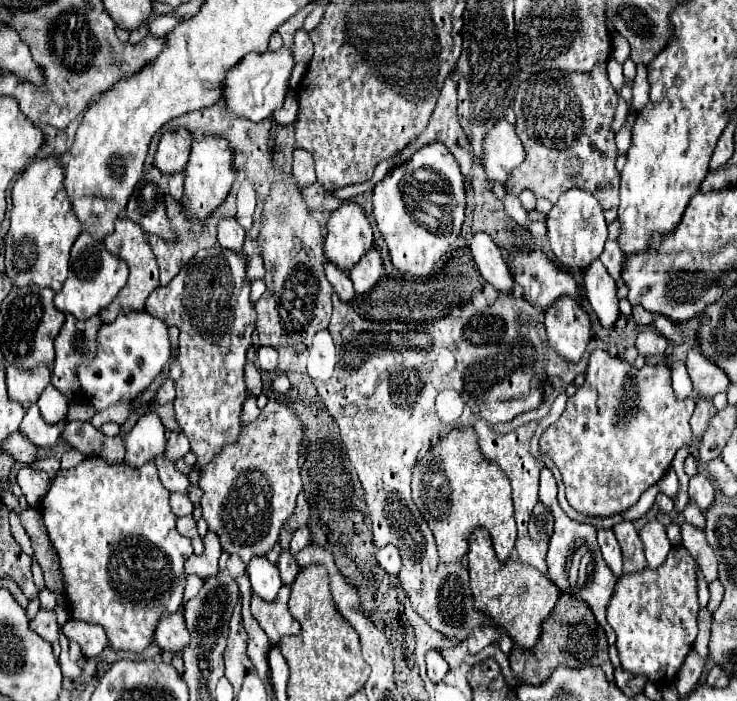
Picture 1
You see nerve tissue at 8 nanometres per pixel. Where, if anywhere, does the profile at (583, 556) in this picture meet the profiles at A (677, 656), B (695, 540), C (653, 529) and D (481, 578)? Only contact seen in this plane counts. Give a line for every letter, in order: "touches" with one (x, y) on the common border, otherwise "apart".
A: touches (606, 612)
B: apart
C: apart
D: touches (554, 583)

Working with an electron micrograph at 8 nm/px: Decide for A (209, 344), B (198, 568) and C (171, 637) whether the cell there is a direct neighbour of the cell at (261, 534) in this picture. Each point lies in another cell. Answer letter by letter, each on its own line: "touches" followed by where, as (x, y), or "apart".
A: touches (223, 448)
B: touches (218, 538)
C: apart

